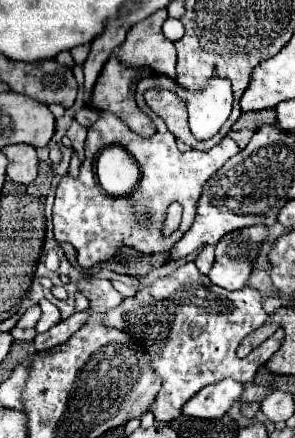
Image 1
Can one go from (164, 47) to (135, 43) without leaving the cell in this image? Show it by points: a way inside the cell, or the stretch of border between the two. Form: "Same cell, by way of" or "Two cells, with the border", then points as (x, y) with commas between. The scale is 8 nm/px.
Same cell, by way of (150, 42)

